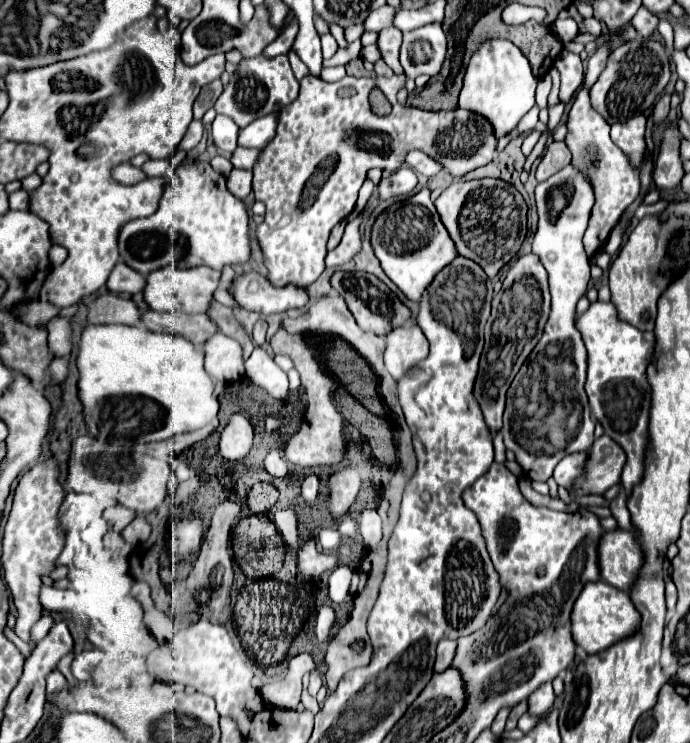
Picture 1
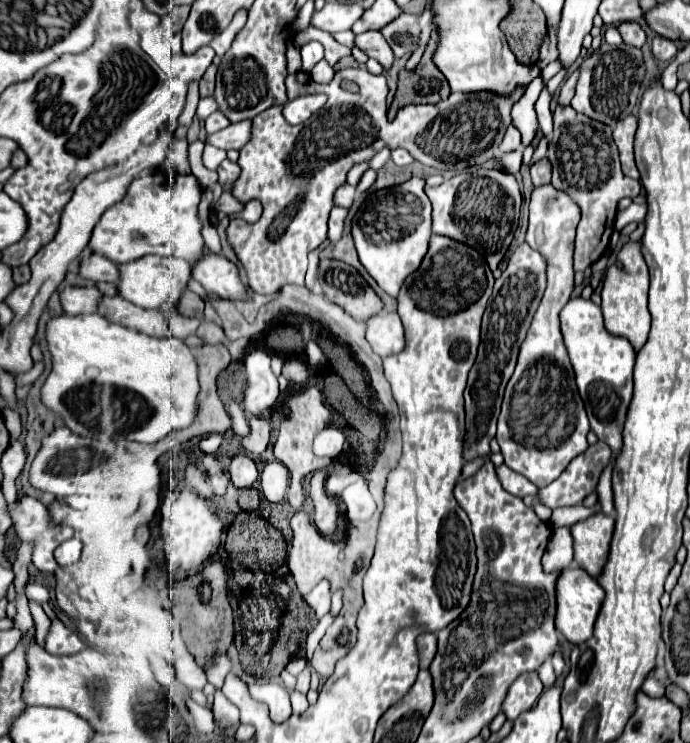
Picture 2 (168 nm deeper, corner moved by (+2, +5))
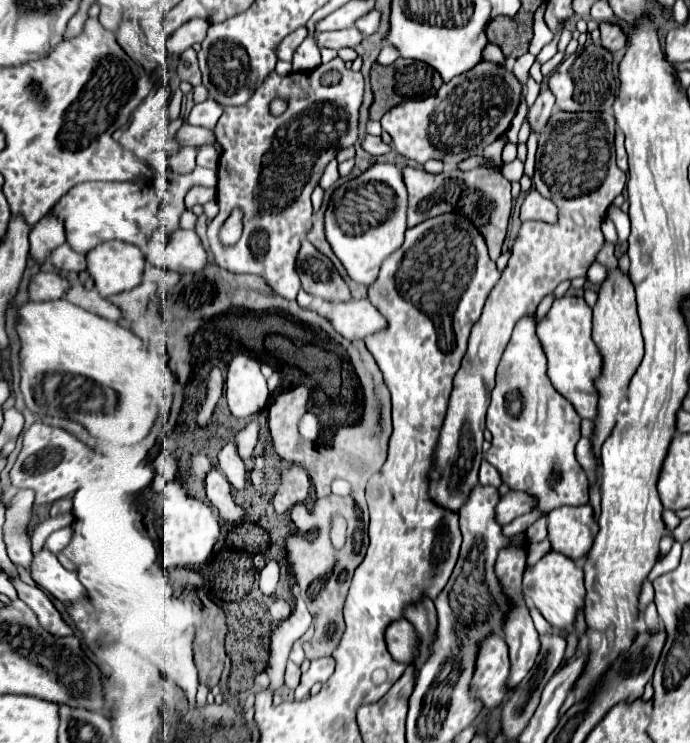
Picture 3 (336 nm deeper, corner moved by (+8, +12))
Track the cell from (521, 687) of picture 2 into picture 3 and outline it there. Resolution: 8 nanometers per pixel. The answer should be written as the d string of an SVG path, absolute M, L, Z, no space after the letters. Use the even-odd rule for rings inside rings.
M500 634L486 636L480 642L480 652L476 654L476 668L472 678L472 698L480 700L486 710L502 706L510 694L506 688L508 670L510 658L504 638Z

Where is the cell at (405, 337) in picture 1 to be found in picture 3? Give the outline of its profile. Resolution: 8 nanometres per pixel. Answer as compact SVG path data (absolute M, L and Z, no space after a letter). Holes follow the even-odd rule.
M300 290L296 302L300 308L312 310L318 316L326 318L332 328L346 340L362 340L364 336L386 328L384 316L368 300L348 300L332 304Z

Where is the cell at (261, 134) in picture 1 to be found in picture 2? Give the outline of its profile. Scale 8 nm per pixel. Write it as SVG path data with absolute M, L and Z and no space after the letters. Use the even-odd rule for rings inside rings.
M242 121L242 123L232 123L220 133L208 135L208 143L220 149L242 149L252 135L252 121Z

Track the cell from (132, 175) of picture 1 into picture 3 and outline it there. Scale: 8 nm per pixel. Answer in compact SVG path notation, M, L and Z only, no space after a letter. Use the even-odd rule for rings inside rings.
M52 216L42 218L30 232L30 254L34 260L38 260L40 264L46 262L48 254L64 244L64 228L62 222L58 218L52 220Z

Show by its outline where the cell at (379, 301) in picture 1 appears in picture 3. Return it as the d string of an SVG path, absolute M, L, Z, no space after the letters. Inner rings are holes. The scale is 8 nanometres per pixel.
M306 238L300 242L296 270L302 288L308 294L330 302L346 302L352 298L346 282L340 278L334 264L326 256L322 256Z

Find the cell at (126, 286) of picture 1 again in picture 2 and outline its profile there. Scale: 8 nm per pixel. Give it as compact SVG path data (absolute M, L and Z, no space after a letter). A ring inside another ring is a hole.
M90 255L84 259L78 267L78 273L86 279L92 279L96 283L108 281L108 283L118 283L118 265L104 255Z

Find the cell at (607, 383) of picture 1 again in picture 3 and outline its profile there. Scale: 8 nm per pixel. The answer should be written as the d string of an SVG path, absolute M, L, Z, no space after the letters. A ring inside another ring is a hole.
M562 296L536 324L536 334L540 338L540 344L544 346L544 354L548 360L548 380L552 382L552 386L560 392L560 396L576 406L580 418L594 420L598 404L594 380L600 376L602 360L590 336L590 316L592 308L582 296Z

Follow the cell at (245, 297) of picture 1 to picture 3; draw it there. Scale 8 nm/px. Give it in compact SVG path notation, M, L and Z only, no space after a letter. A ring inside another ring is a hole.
M156 228L156 234L146 244L146 260L164 270L174 270L178 274L196 272L206 264L206 250L194 230L178 228L172 234L164 234Z

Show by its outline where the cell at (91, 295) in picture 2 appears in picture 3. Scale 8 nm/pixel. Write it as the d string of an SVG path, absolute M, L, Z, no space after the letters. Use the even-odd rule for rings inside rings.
M38 272L28 284L28 298L34 302L58 300L68 290L68 280L56 272Z

